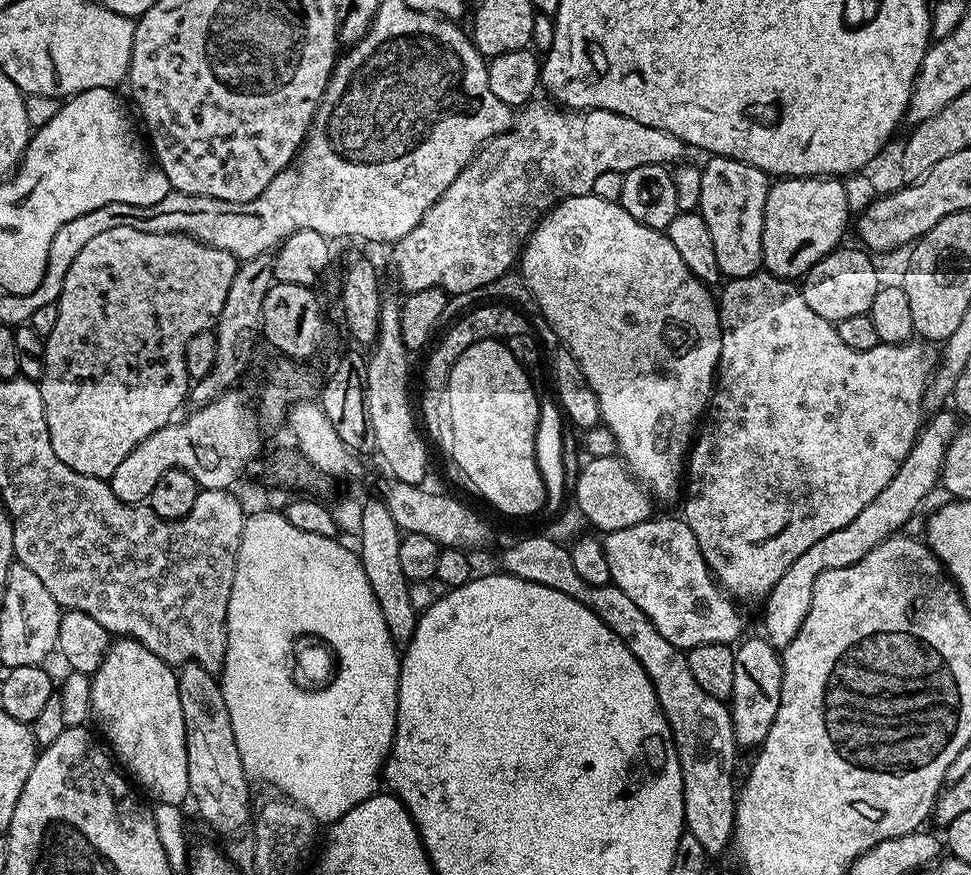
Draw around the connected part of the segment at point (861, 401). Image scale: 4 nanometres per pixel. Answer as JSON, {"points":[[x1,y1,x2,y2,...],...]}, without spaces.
{"points":[[758,271,753,276,728,280,719,289,718,307,720,309,720,333,722,334,722,350,720,364,716,368,716,382,712,399,708,401,706,415,699,425,694,443,686,457,686,495,684,500,683,520,694,530,694,538,698,538,698,550,702,550,702,558,706,558,706,566,712,572,716,583,737,602,743,600,763,601,770,590,790,570,790,565,804,553,826,538,833,530,842,530,886,490,886,486,898,474,898,466,910,454,922,427,922,405,924,391,938,363,938,348,932,342,909,342,906,344,879,344,874,350,850,350,838,338,835,323,810,310,806,306,803,291,793,281,772,276,766,271]]}

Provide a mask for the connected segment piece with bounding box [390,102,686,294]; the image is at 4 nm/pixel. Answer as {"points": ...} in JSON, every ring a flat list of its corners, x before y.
{"points":[[529,102,515,113,512,127,488,141,471,162,446,186,446,194,426,210,422,222,391,245,392,268,405,293,443,288,449,294,478,290,513,271,536,225,562,200,587,196,594,178,607,172,629,172,634,166,675,166,685,159,686,146,666,130,642,126,634,118,610,110,573,110,555,103]]}

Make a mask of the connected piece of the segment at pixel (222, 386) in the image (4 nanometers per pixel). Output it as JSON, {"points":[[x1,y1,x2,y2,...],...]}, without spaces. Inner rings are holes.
{"points":[[265,254,243,261,234,274,234,282,230,282,230,290,226,294,226,303,222,306,222,314,216,320,216,350,214,362,206,374,206,378,195,381,188,389,187,403,193,409,214,402,223,392,231,392,244,376,244,371,251,366,256,356,255,346,262,340,262,302,266,302,266,294,270,286,276,283,272,256]]}

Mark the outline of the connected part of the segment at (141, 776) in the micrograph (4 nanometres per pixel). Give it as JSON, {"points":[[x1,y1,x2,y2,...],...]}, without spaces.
{"points":[[116,638,111,641,101,665,90,676,91,719,100,727,99,735,106,741,111,755,125,764,127,775,135,781,139,791,145,797,153,796,157,805,180,806,190,796,186,718,182,718,176,674,173,665,162,662,162,658,142,646,142,642]]}

